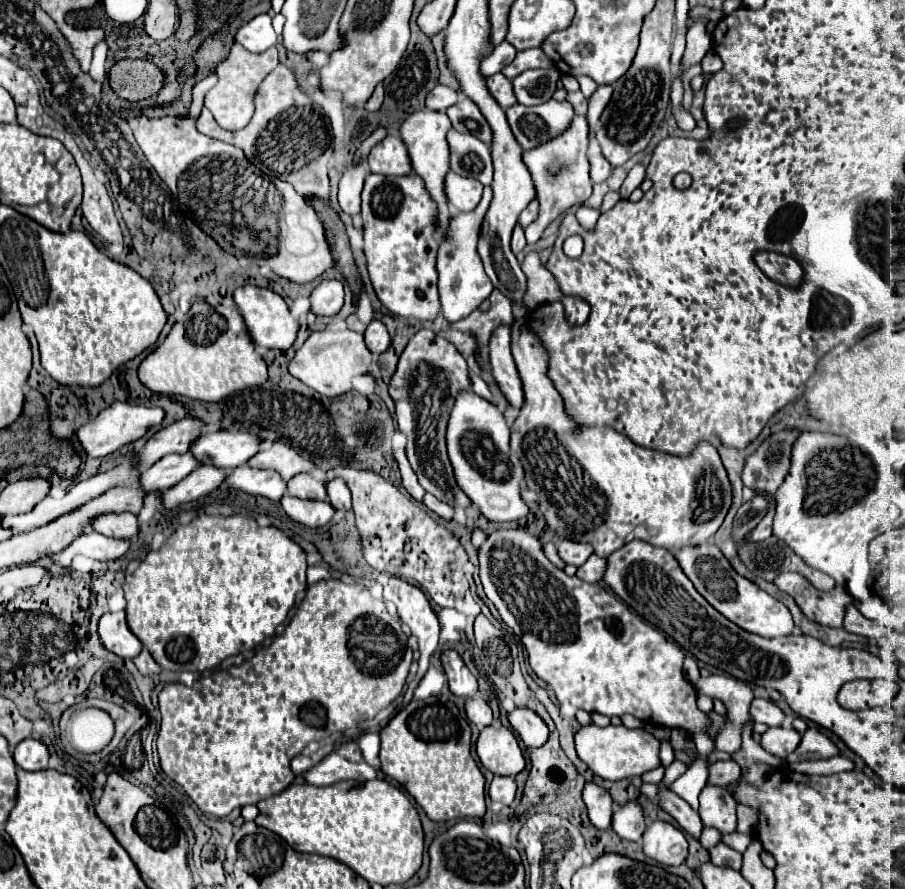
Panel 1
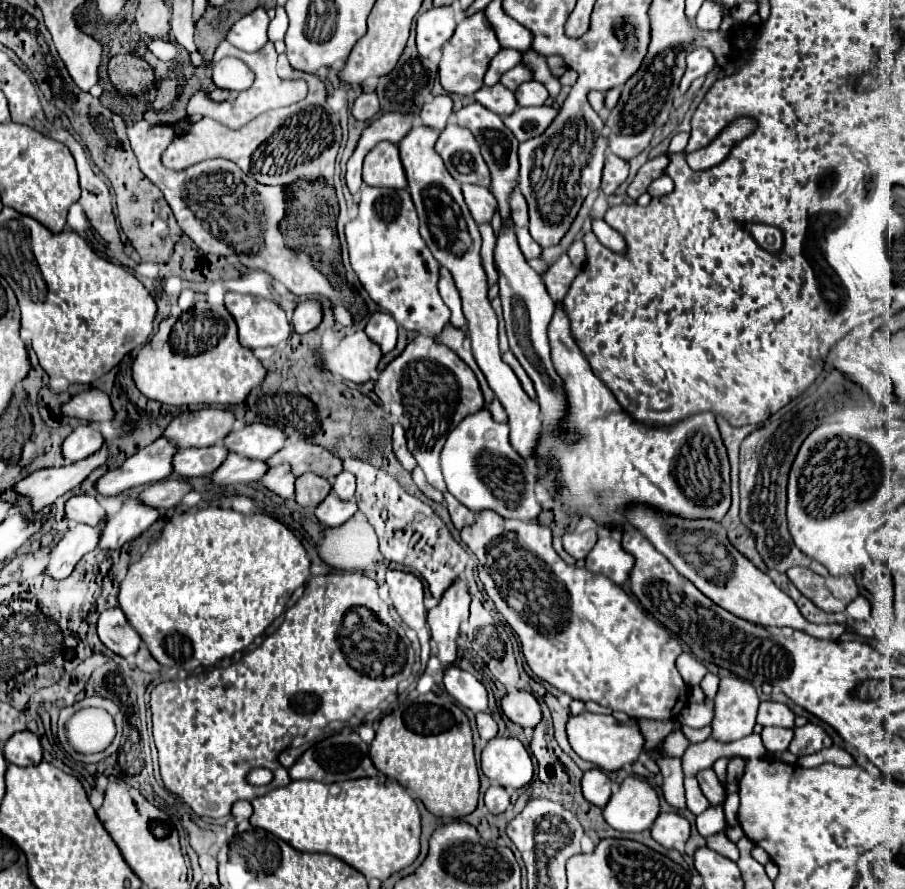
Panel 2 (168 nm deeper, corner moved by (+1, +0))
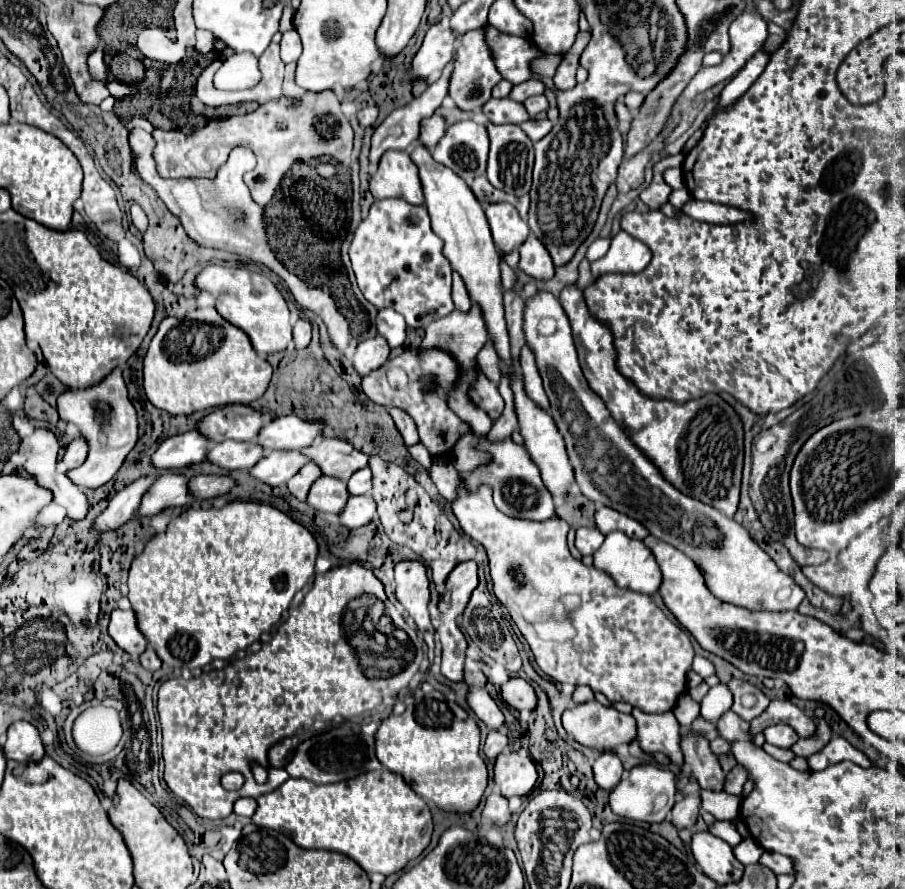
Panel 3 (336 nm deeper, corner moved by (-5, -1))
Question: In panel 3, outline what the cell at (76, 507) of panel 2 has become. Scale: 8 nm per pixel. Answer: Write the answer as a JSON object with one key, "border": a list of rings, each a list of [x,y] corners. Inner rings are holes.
{"border":[[[37,428],[31,436],[23,438],[23,440],[21,440],[21,446],[19,446],[19,454],[25,456],[23,468],[37,480],[37,484],[39,484],[41,488],[51,490],[53,502],[55,502],[55,504],[61,504],[61,506],[67,510],[67,516],[69,516],[69,518],[73,518],[73,520],[83,520],[83,518],[87,516],[87,510],[89,510],[87,498],[85,498],[85,494],[67,478],[67,474],[63,474],[63,472],[57,470],[57,452],[59,452],[57,436],[55,436],[51,430],[45,430],[45,428]]]}

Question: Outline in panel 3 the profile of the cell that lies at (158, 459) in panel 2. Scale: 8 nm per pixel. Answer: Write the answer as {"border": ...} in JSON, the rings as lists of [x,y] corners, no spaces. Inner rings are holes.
{"border":[[[185,432],[167,438],[153,454],[157,468],[183,468],[193,462],[203,462],[209,452],[209,440],[197,432]]]}

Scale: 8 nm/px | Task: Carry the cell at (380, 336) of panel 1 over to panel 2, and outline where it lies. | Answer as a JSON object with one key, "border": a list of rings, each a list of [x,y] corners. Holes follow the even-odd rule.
{"border":[[[373,313],[367,321],[367,337],[381,347],[381,353],[389,353],[397,343],[397,323],[389,313]]]}

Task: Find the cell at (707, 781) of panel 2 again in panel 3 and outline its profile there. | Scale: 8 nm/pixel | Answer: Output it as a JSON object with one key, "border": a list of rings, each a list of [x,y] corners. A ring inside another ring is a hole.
{"border":[[[685,728],[681,732],[681,750],[685,766],[689,766],[701,788],[723,790],[725,772],[721,770],[717,756],[711,752],[707,738],[695,734],[691,728]]]}

